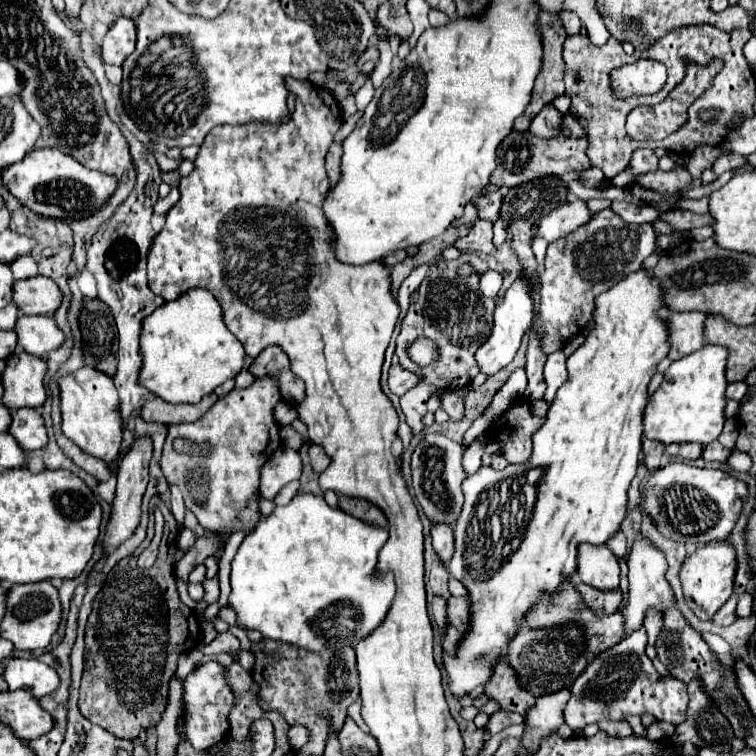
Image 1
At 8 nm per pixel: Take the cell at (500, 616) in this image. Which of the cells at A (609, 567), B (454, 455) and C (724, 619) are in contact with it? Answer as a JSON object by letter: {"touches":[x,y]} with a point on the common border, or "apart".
{"A":{"touches":[576,552]},"B":{"touches":[463,502]},"C":"apart"}

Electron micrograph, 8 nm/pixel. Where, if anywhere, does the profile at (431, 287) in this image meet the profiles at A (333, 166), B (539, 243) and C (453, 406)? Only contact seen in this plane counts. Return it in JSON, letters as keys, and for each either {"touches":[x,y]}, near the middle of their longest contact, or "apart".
{"A":"apart","B":"apart","C":{"touches":[449,391]}}

